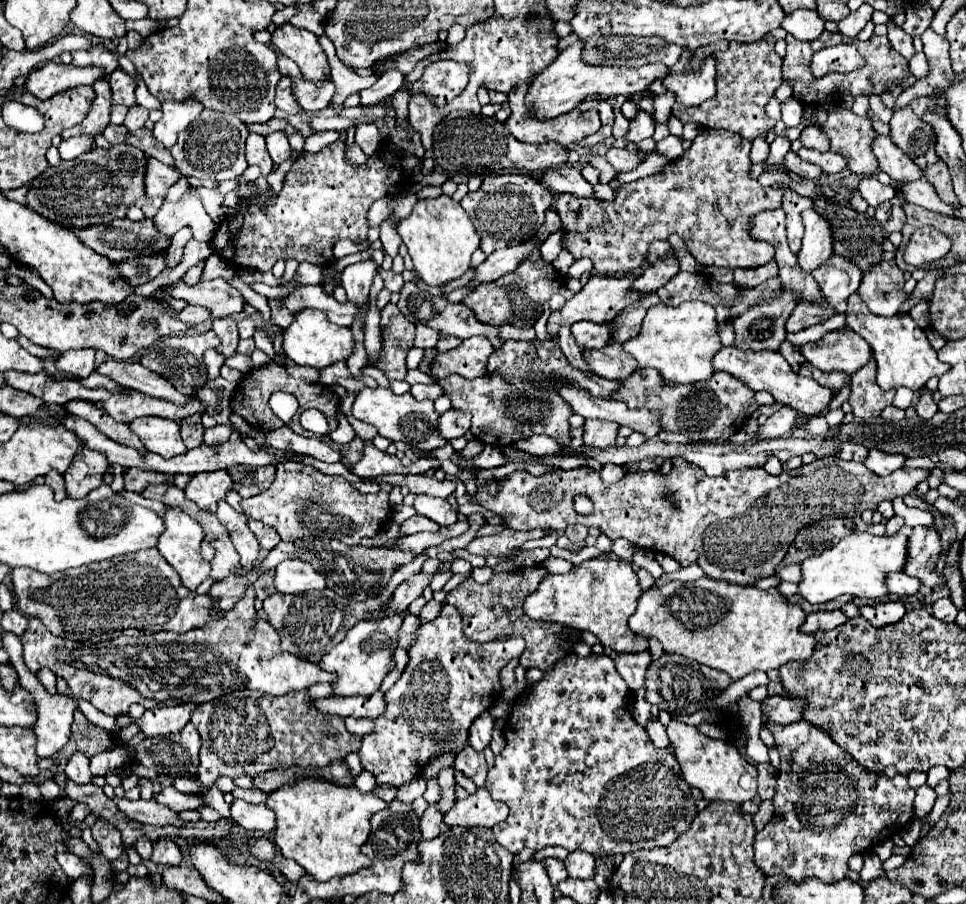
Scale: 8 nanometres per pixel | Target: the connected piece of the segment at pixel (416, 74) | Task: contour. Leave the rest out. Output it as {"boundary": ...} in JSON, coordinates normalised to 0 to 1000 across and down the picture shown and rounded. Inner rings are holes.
{"boundary":[[[449,60],[445,63],[442,63],[431,72],[430,76],[422,83],[419,84],[419,90],[432,90],[437,81],[439,80],[440,75],[447,69],[452,67],[457,64],[455,60]]]}

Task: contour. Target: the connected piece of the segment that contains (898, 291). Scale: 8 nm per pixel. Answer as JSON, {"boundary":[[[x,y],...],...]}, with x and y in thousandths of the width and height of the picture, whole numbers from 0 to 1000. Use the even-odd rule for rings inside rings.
{"boundary":[[[911,289],[899,304],[894,304],[886,324],[894,335],[899,329],[905,333],[905,348],[923,351],[938,333],[936,311],[936,302],[930,298],[928,289]]]}

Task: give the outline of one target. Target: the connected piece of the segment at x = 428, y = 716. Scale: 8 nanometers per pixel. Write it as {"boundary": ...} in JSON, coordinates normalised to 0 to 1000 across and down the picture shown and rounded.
{"boundary":[[[460,667],[458,678],[447,687],[439,689],[433,696],[433,707],[429,709],[424,718],[424,733],[418,740],[416,749],[410,753],[410,758],[400,764],[400,789],[389,795],[389,809],[375,815],[375,826],[371,831],[373,842],[379,853],[383,853],[389,860],[391,868],[410,868],[416,871],[418,866],[424,866],[429,857],[424,851],[439,848],[443,840],[453,837],[458,833],[476,833],[484,824],[484,804],[489,798],[505,787],[513,775],[516,769],[520,769],[518,758],[518,742],[528,729],[536,729],[542,722],[545,713],[538,702],[530,702],[524,707],[516,707],[511,711],[489,711],[478,700],[478,683],[470,669]]]}

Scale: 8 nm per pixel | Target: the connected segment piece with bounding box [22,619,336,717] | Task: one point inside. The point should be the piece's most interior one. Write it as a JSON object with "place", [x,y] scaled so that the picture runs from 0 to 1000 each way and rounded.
{"place":[228,727]}

